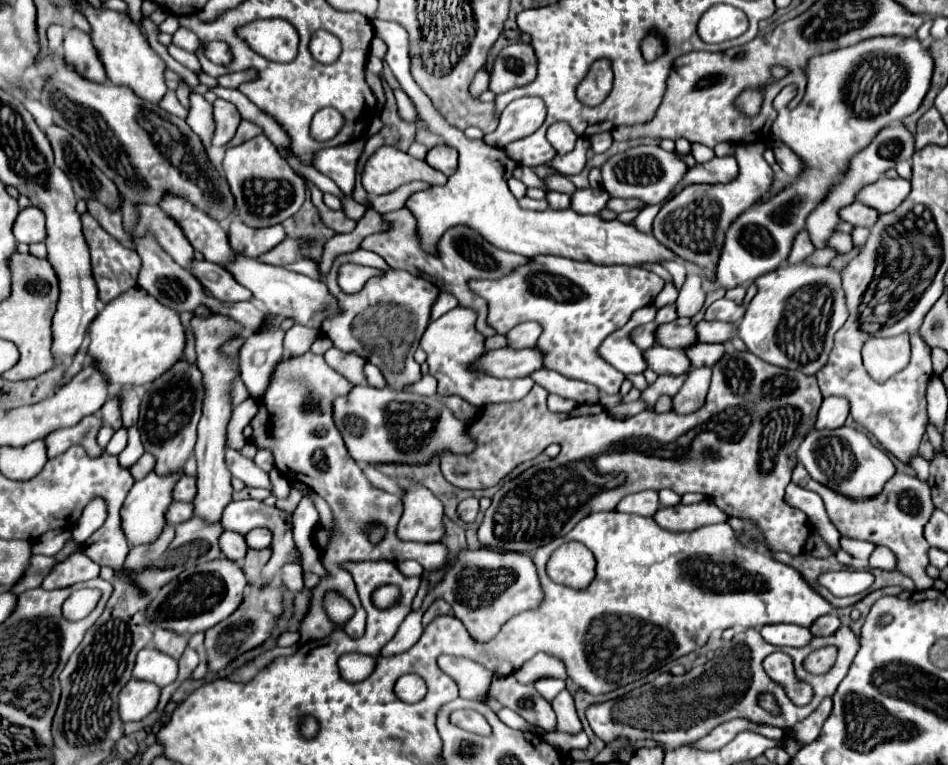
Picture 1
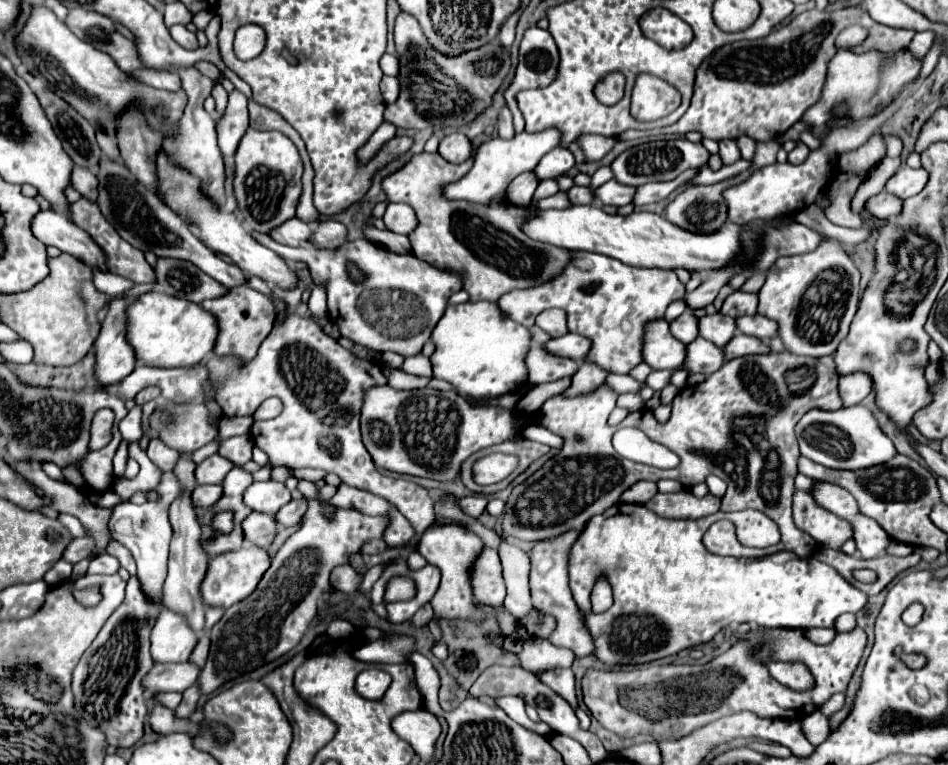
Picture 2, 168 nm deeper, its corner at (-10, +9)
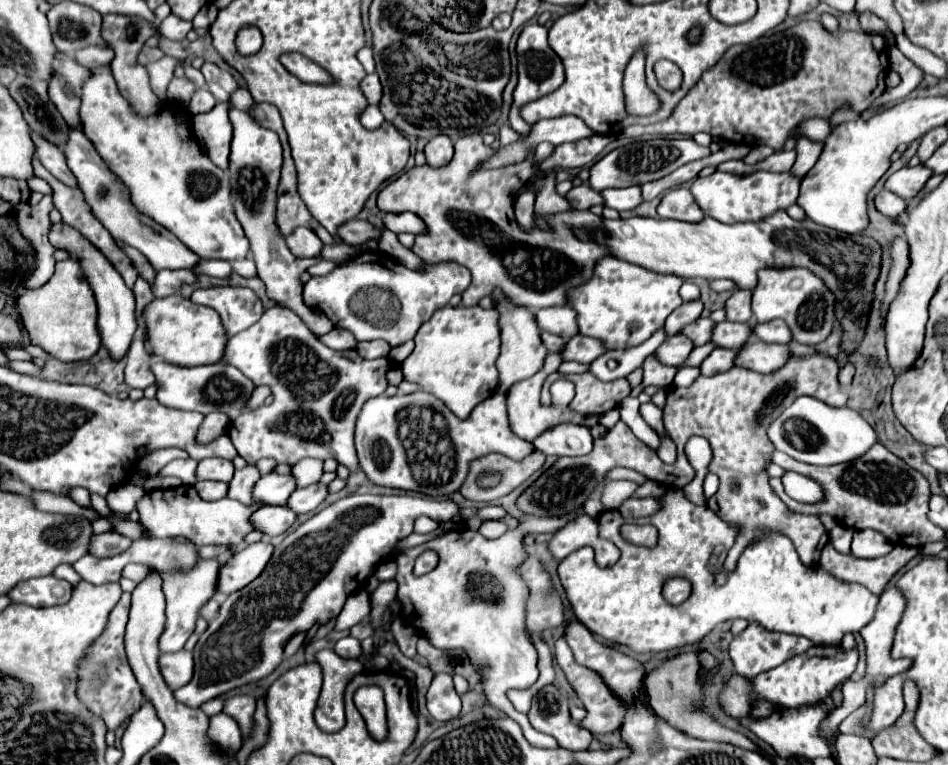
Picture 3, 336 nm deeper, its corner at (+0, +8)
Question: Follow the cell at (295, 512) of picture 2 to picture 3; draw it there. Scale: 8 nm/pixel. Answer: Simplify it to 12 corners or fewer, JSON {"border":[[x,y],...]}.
{"border":[[318,481],[296,489],[288,507],[298,515],[314,511],[328,487]]}

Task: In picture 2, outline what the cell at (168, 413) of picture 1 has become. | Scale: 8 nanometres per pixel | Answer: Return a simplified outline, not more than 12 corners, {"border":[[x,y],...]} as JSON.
{"border":[[180,454],[172,472],[182,488],[170,504],[168,576],[162,604],[202,634],[198,586],[208,556],[190,500],[196,464]]}

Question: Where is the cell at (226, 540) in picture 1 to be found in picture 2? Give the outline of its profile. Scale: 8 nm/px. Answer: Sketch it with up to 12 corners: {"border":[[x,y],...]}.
{"border":[[252,512],[244,522],[244,538],[268,548],[276,534],[270,514]]}

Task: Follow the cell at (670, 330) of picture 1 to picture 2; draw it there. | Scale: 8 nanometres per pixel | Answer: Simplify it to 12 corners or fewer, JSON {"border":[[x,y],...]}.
{"border":[[716,312],[698,320],[700,336],[724,346],[734,332],[734,318]]}

